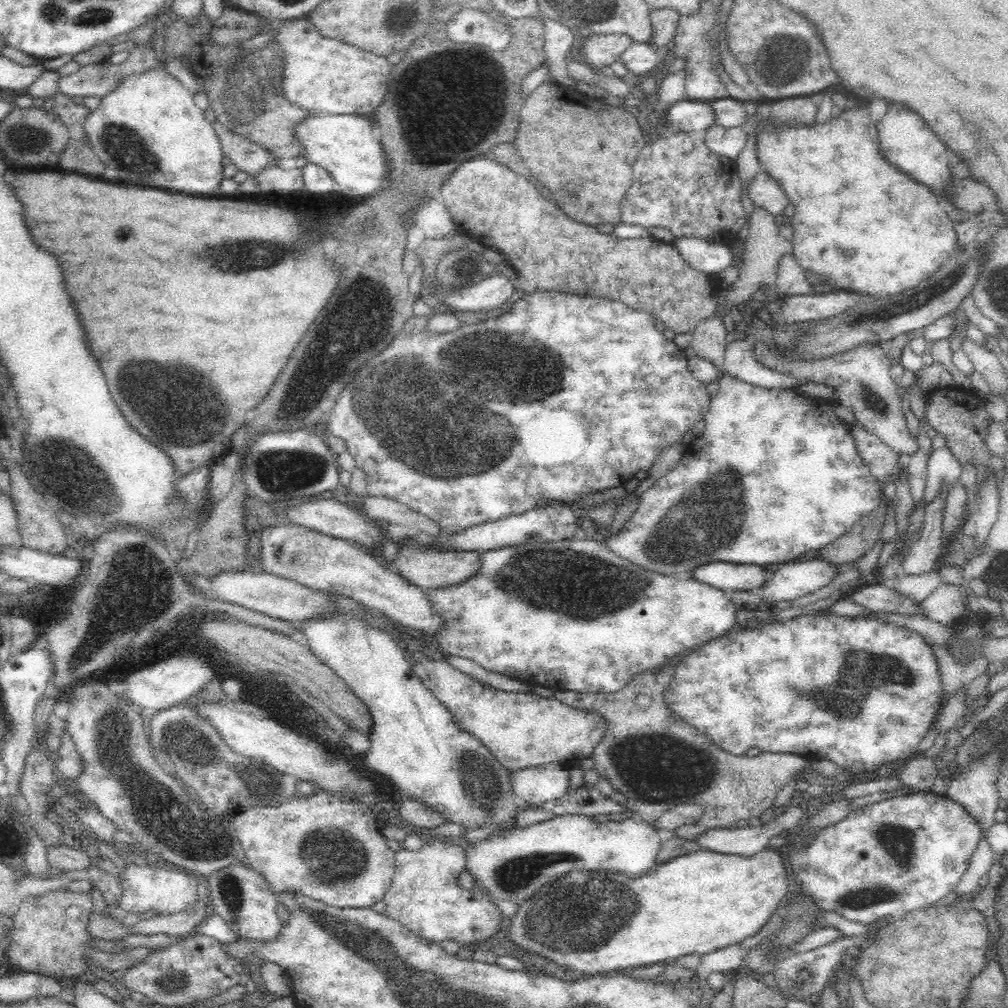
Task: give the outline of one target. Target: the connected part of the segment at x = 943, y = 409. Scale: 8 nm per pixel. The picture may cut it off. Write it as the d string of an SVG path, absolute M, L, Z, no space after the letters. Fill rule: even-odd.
M939 388L927 397L927 415L929 424L943 435L947 436L947 445L961 462L966 462L968 456L977 456L978 466L985 466L986 460L992 455L986 446L985 434L992 422L988 411L982 406L982 400L976 394L964 394L960 390L944 390Z

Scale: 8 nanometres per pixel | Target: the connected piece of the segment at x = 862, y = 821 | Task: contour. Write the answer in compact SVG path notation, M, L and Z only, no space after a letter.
M914 791L914 793L906 793L905 795L890 796L880 802L873 802L866 806L860 807L858 810L850 811L844 818L840 819L836 824L826 827L822 834L818 834L818 838L809 844L809 847L801 854L799 859L789 857L792 868L798 868L797 878L799 882L803 882L803 886L807 887L807 893L815 894L815 899L823 910L832 910L846 916L848 920L867 924L878 919L883 920L889 916L896 915L906 910L916 910L924 908L930 904L941 902L952 896L958 881L962 875L968 870L971 864L972 855L979 848L979 844L986 840L987 828L983 826L982 819L976 818L963 803L956 802L954 798L950 798L948 794L940 795L930 791Z

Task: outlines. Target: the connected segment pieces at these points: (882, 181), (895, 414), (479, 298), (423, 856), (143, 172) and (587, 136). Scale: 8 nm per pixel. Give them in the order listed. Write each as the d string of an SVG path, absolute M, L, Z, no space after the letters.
M868 106L863 109L855 107L844 112L836 112L835 119L837 121L835 123L831 120L819 127L812 127L812 125L792 127L784 131L784 134L769 134L764 129L766 128L765 122L758 125L757 130L757 158L760 164L763 162L765 172L770 173L782 183L786 194L791 198L791 203L796 207L796 212L791 217L792 222L790 226L793 228L793 232L790 240L792 243L792 248L789 251L790 255L794 257L794 261L802 268L802 273L806 275L810 282L821 282L828 288L856 295L861 300L889 297L916 286L919 282L930 278L935 272L938 272L944 261L950 260L958 248L958 235L950 215L944 211L941 197L936 192L933 192L933 189L928 188L917 179L890 166L874 145L866 127L871 119L868 108Z
M756 342L756 359L776 371L785 371L796 376L813 376L816 383L837 388L833 398L838 398L843 407L852 406L858 424L870 434L878 437L886 446L889 446L898 454L914 456L920 450L919 439L910 432L908 422L902 409L902 397L900 386L891 375L892 362L889 360L880 346L860 345L858 348L844 354L838 354L834 358L826 358L822 361L812 361L804 364L802 361L778 361L764 349L764 345Z
M492 275L478 284L452 293L445 304L455 311L472 312L478 316L482 313L495 316L502 306L506 306L515 291L508 277Z
M438 834L421 835L423 844L418 850L409 850L403 847L395 852L395 875L390 890L383 896L385 915L405 926L408 930L428 940L428 942L441 943L443 940L454 940L461 947L471 948L478 942L488 941L496 934L502 933L504 914L502 910L484 893L475 890L466 892L458 886L458 876L465 870L466 853L462 846L452 840L452 836Z
M162 70L134 78L102 99L99 108L88 113L83 126L96 158L105 164L102 179L114 184L138 184L194 196L214 194L225 179L222 173L224 150L218 132L203 116L204 112L196 107L193 95L181 82Z
M546 82L540 84L538 87L534 87L532 91L528 92L519 119L519 129L517 130L516 139L512 144L520 161L522 161L524 167L530 171L534 183L538 182L538 184L545 186L546 190L550 192L551 198L556 200L555 204L558 204L558 207L568 216L568 218L575 222L593 226L602 223L612 223L614 225L618 223L618 200L620 200L620 196L624 194L624 190L628 188L629 183L631 182L632 167L639 157L642 148L646 145L644 142L648 141L646 138L642 138L642 128L638 122L639 120L637 120L637 112L626 106L610 106L608 105L608 102L604 100L585 97L584 94L581 94L576 90L573 84L562 86Z

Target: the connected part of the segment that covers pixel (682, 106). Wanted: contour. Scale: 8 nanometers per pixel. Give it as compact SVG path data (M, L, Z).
M678 101L668 106L668 121L693 134L703 134L717 124L718 111L708 101Z

